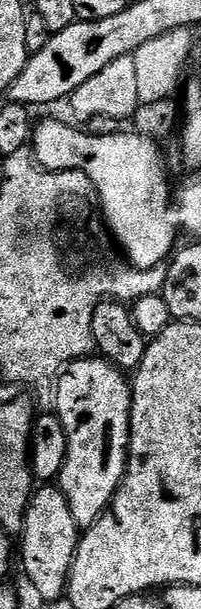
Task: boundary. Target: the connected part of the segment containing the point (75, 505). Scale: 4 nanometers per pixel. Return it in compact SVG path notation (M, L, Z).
M101 358L75 360L58 377L58 403L56 415L62 420L68 434L68 454L62 467L60 487L64 498L68 498L68 510L76 518L79 529L91 528L102 516L107 515L122 475L126 473L126 461L130 454L130 397L131 385L127 377L113 364Z

